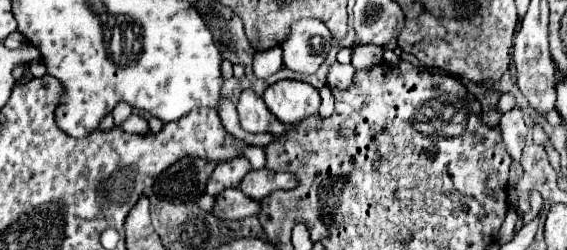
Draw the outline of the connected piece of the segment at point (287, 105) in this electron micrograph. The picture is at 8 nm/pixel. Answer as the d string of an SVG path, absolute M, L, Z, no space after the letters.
M278 81L264 91L264 101L272 115L284 125L300 123L302 119L318 113L320 95L308 83L302 81Z

